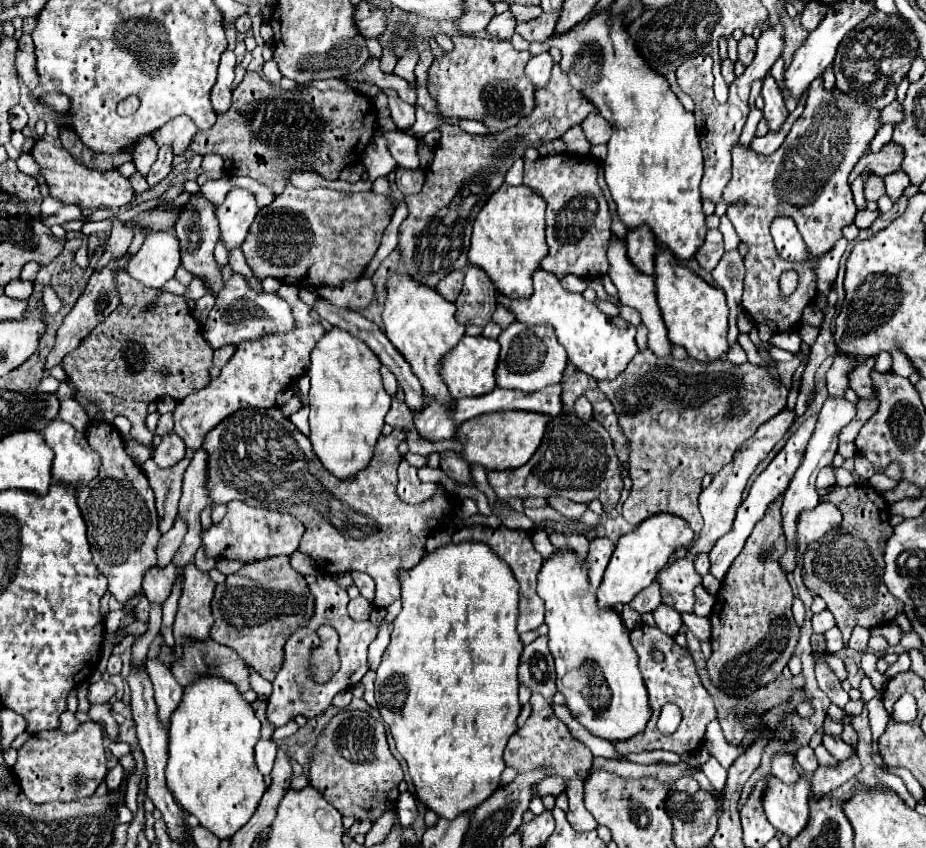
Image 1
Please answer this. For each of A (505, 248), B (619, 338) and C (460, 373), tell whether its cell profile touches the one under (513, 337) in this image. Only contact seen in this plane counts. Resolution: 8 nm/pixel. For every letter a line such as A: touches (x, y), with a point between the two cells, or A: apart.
A: apart
B: touches (552, 332)
C: touches (496, 363)

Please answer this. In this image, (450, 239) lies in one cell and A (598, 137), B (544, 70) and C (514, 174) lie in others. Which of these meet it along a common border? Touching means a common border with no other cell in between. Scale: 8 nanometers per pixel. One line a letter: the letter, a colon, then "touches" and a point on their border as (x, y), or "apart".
A: touches (585, 116)
B: touches (548, 81)
C: touches (509, 168)

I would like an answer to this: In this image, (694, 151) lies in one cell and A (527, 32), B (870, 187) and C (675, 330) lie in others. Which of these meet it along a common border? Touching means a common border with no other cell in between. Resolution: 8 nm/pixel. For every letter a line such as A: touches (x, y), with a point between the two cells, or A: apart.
A: touches (543, 42)
B: apart
C: touches (672, 252)

